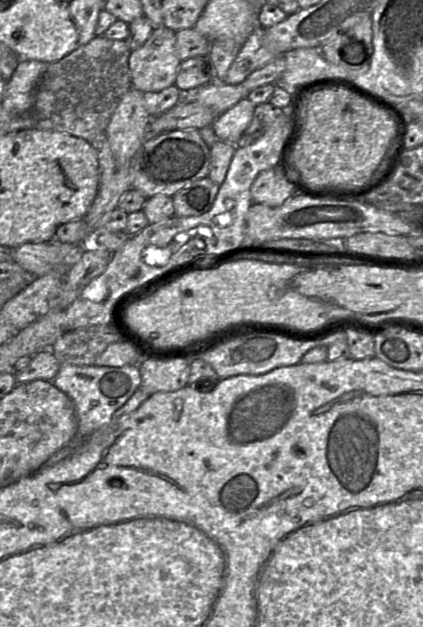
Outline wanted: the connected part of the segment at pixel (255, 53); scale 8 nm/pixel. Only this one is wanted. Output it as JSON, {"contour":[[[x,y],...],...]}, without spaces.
{"contour":[[[261,26],[257,27],[247,38],[231,64],[223,83],[228,85],[239,84],[252,72],[279,57],[264,46],[263,29]]]}

